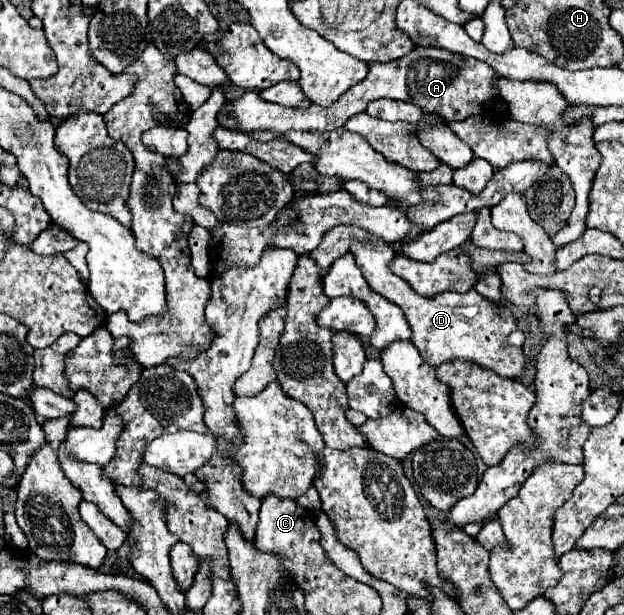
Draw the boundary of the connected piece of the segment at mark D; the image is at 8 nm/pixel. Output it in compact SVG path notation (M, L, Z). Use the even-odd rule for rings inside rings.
M354 241L350 247L350 253L354 255L356 265L360 267L368 285L376 293L386 297L388 301L396 303L404 311L406 321L408 321L410 331L412 331L410 341L414 343L414 347L420 351L422 359L428 365L438 367L444 361L466 359L466 361L478 363L486 369L494 369L502 377L520 379L524 375L522 349L512 347L506 341L508 335L518 329L518 321L508 307L500 307L500 305L488 301L486 297L482 297L474 289L470 289L468 293L462 293L462 295L452 293L452 291L440 293L436 297L416 295L416 291L410 289L408 281L404 281L402 277L394 275L388 269L388 263L394 257L394 249L390 249L388 245L372 249L370 245Z

